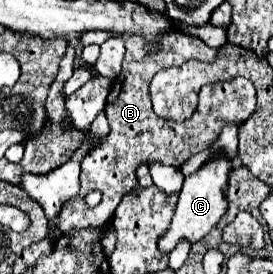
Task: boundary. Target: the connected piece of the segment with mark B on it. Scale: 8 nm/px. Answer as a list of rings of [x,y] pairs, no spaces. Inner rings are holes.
[[[182,33],[182,37],[174,37],[170,45],[174,45],[170,53],[166,53],[166,49],[162,49],[162,53],[150,53],[150,49],[146,49],[146,45],[138,41],[138,37],[126,37],[126,57],[122,63],[122,87],[120,87],[120,93],[106,103],[106,119],[110,125],[110,133],[102,139],[98,147],[94,147],[82,159],[80,197],[84,197],[92,189],[100,189],[102,203],[94,209],[88,209],[84,199],[70,199],[62,207],[58,221],[50,221],[50,229],[54,225],[58,225],[62,233],[74,233],[82,229],[100,229],[114,215],[120,199],[130,191],[134,191],[134,187],[138,187],[136,169],[140,165],[162,163],[162,165],[180,167],[188,157],[208,149],[208,145],[212,145],[220,137],[220,131],[226,123],[244,123],[254,113],[256,91],[252,81],[246,77],[234,77],[228,81],[204,85],[200,89],[198,107],[190,119],[176,123],[176,121],[158,117],[152,109],[150,91],[148,91],[152,77],[162,69],[178,67],[190,59],[212,63],[218,55],[218,49],[206,45],[200,37],[188,35],[188,33]]]

